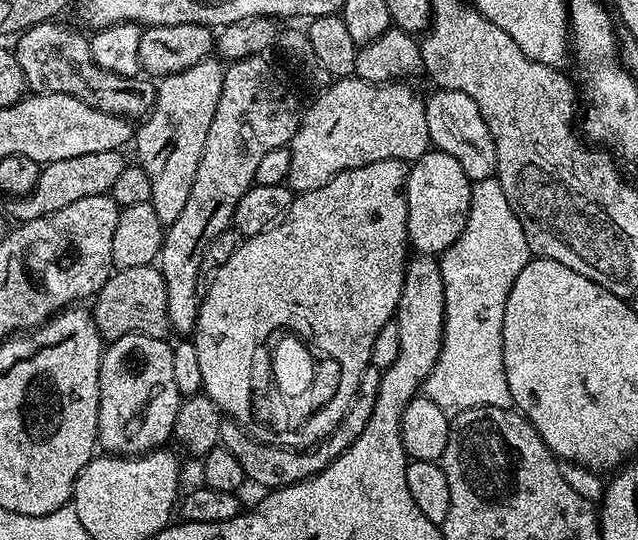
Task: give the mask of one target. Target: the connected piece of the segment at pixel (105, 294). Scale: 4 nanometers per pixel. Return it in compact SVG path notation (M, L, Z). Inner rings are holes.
M155 264L112 271L109 282L105 282L98 296L94 297L94 304L95 325L104 341L110 342L129 334L167 340L171 332L165 278Z

